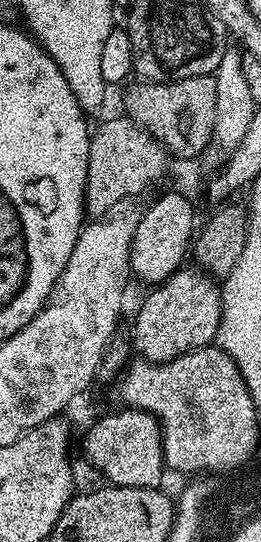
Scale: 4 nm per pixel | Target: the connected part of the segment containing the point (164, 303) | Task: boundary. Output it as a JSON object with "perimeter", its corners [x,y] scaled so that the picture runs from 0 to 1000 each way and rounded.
{"perimeter":[[[693,493],[644,518],[621,518],[621,522],[609,526],[590,528],[590,531],[567,539],[579,542],[571,542],[567,548],[536,559],[533,572],[525,572],[517,577],[517,637],[510,629],[510,644],[513,649],[517,644],[525,649],[533,649],[521,653],[529,653],[529,657],[552,666],[571,666],[582,670],[605,670],[613,666],[659,666],[663,662],[678,662],[693,655],[709,655],[743,644],[778,644],[828,627],[839,611],[839,589],[847,585],[847,574],[854,572],[854,542],[847,539],[843,528],[831,524],[828,513],[797,509],[793,504],[766,500],[759,494],[716,494],[720,493]]]}

